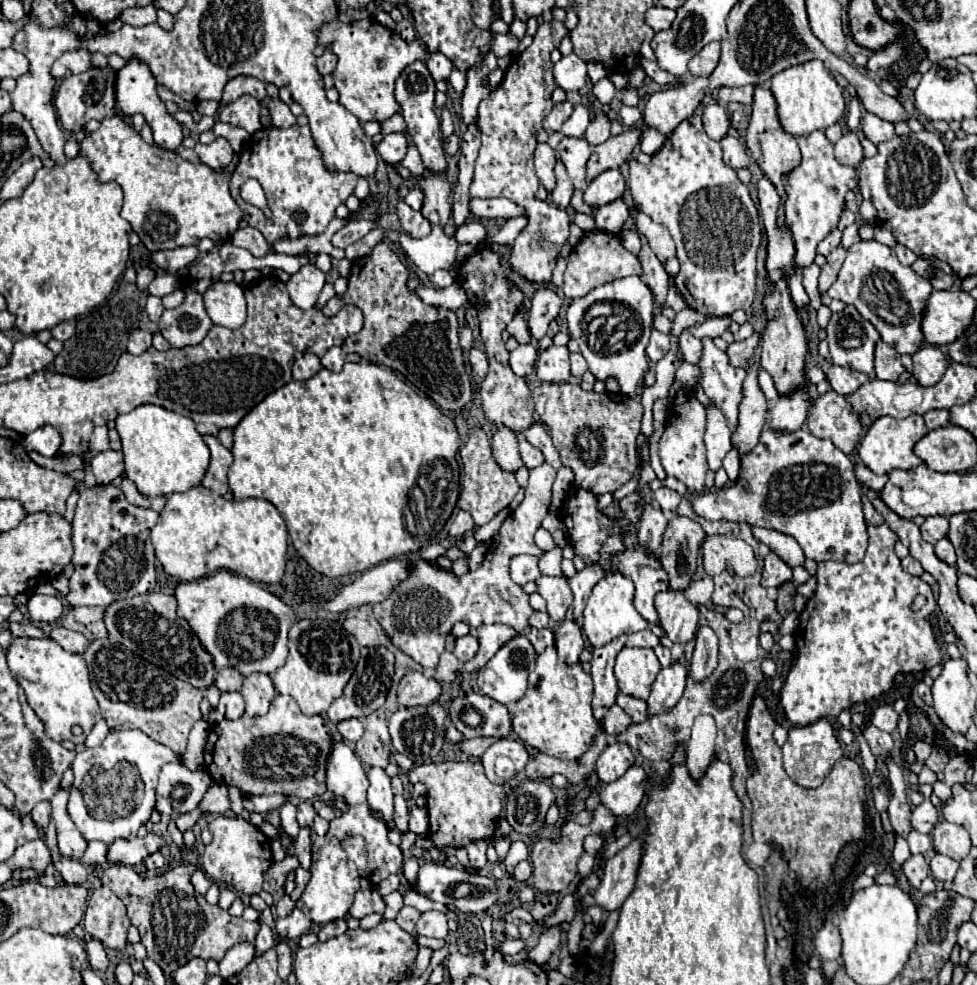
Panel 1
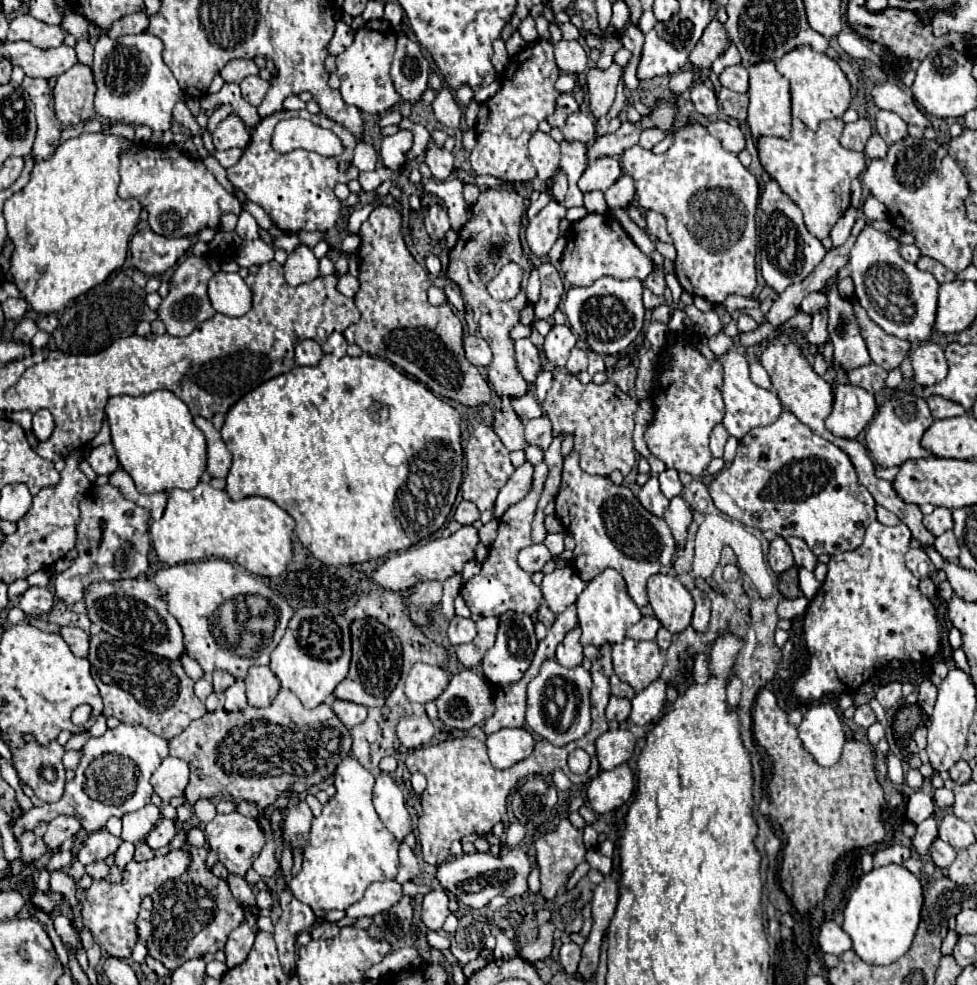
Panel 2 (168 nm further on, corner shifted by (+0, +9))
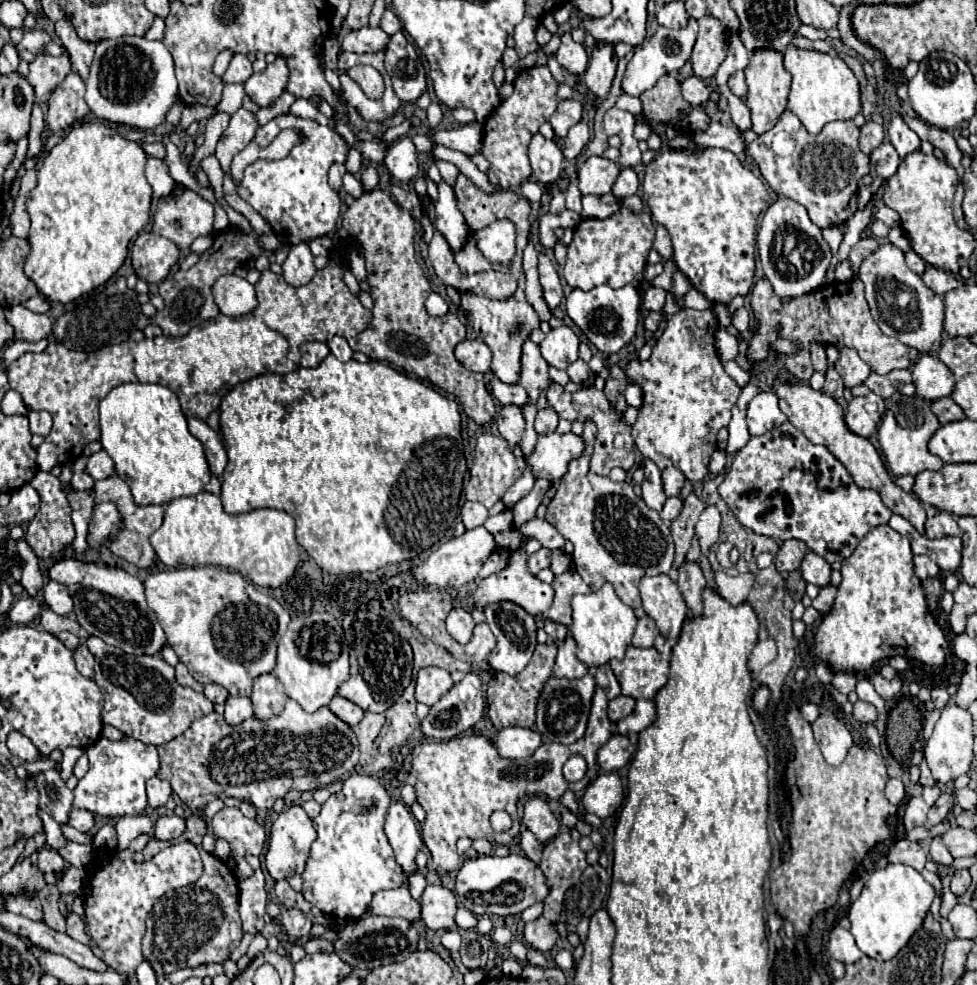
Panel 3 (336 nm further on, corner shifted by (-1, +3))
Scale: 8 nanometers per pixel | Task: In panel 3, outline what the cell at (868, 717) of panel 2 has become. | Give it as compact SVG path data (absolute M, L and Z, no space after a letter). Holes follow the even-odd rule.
M858 699L858 701L854 703L854 717L856 717L862 725L874 723L874 721L876 721L876 707Z

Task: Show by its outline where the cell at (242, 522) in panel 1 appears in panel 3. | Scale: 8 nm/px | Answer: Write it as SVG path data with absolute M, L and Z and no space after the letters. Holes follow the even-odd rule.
M198 493L192 497L182 497L172 501L166 507L164 523L150 537L150 543L158 555L158 559L168 567L202 567L202 565L218 565L232 571L238 571L242 577L250 579L254 585L264 587L280 587L284 585L296 571L300 563L300 545L294 537L294 517L286 511L278 509L254 509L250 513L228 515L222 509L220 497L212 493Z

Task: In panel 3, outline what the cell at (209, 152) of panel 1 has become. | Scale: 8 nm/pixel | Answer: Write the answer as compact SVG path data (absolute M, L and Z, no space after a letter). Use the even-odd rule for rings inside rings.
M244 107L232 115L230 125L224 131L224 135L220 137L218 147L216 147L216 157L218 157L224 173L230 173L232 157L254 139L254 133L258 127L260 125L256 121L256 115L252 111L246 111Z

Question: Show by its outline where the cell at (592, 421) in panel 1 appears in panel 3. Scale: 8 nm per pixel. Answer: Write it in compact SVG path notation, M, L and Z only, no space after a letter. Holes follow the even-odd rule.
M552 383L546 393L546 399L548 399L548 405L562 419L568 419L568 421L592 419L598 425L598 437L596 437L596 445L594 445L594 453L592 453L592 461L590 461L592 473L608 475L610 469L614 469L614 467L622 467L628 471L634 465L634 441L630 435L630 427L626 425L624 415L616 413L616 409L610 405L610 401L606 399L606 395L602 391L598 391L596 387L586 387L576 393L566 393L562 389L562 385Z

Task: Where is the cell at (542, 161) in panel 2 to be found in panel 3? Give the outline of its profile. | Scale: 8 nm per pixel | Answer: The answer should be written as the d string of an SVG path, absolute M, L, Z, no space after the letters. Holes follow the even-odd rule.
M536 133L530 141L528 155L538 183L550 185L556 179L560 179L564 167L564 155L552 139L544 139L540 133Z

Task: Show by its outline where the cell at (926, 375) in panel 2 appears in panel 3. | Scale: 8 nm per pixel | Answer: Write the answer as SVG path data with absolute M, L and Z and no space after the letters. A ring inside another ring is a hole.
M920 355L920 359L912 365L912 377L916 395L926 401L938 401L954 391L952 371L934 355Z

